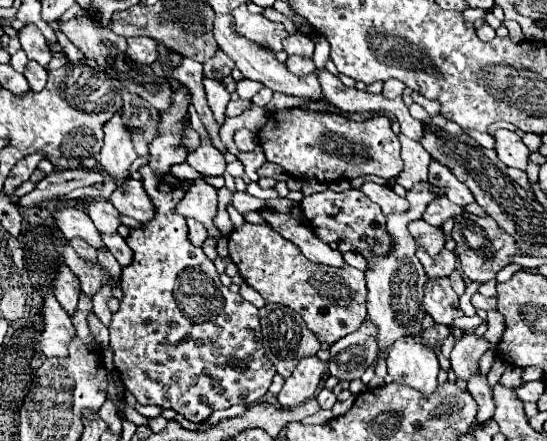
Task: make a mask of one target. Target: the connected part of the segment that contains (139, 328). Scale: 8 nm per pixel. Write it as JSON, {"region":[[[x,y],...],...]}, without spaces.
{"region":[[[186,89],[174,91],[174,95],[172,95],[172,107],[160,115],[160,117],[162,117],[160,135],[152,141],[152,147],[150,147],[150,163],[144,165],[144,167],[140,167],[142,183],[144,183],[144,187],[146,187],[146,191],[148,191],[152,203],[156,205],[156,215],[154,215],[154,219],[152,219],[150,223],[146,223],[142,229],[132,229],[130,235],[128,235],[128,239],[126,239],[126,243],[128,243],[130,249],[134,251],[134,261],[132,261],[128,267],[122,269],[120,287],[122,287],[124,297],[122,297],[122,301],[120,301],[120,309],[118,309],[116,313],[112,313],[112,321],[110,321],[110,327],[108,327],[108,329],[110,329],[110,349],[112,349],[112,353],[114,353],[114,367],[116,367],[116,371],[120,373],[120,379],[122,379],[124,389],[128,389],[128,391],[136,397],[136,401],[138,401],[140,405],[160,405],[160,407],[164,407],[164,409],[174,409],[174,411],[178,411],[180,415],[184,415],[186,419],[200,423],[200,421],[208,419],[208,417],[212,415],[212,411],[216,411],[216,409],[226,409],[226,407],[232,407],[232,405],[236,405],[236,403],[244,403],[244,405],[256,403],[256,401],[268,391],[268,387],[270,387],[270,383],[272,383],[272,377],[274,377],[276,369],[272,367],[272,361],[264,355],[264,349],[262,349],[262,343],[260,343],[258,307],[254,307],[252,303],[244,301],[238,293],[232,293],[228,287],[224,287],[224,285],[220,283],[220,277],[218,277],[218,273],[216,273],[214,263],[202,253],[202,249],[192,247],[192,243],[188,241],[186,219],[174,211],[176,203],[184,197],[184,191],[182,191],[182,189],[176,189],[176,191],[170,191],[170,193],[160,193],[160,191],[156,189],[156,185],[160,183],[160,175],[162,175],[162,173],[168,173],[170,167],[172,167],[174,163],[186,161],[186,155],[188,155],[188,153],[186,153],[186,149],[180,147],[180,137],[182,137],[182,127],[186,125],[186,117],[188,117],[188,111],[186,111],[188,103],[190,103],[190,95],[188,95]]]}

